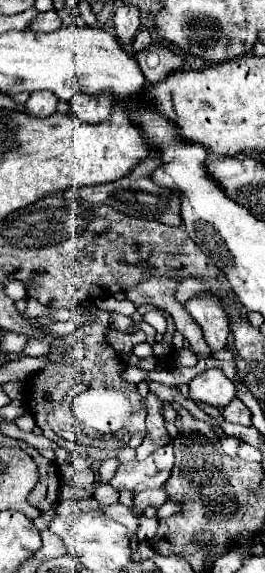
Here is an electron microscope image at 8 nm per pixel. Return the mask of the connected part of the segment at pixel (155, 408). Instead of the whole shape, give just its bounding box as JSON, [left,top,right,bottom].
[137,393,171,459]

